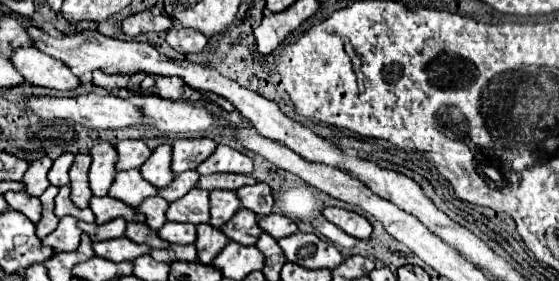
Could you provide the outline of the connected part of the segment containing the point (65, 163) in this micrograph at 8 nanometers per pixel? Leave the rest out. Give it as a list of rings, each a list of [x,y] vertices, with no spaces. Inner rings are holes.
[[[64,154],[64,156],[58,156],[48,172],[48,180],[52,186],[66,186],[68,184],[68,168],[72,166],[72,154]]]

